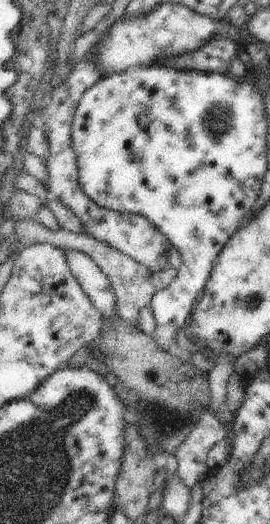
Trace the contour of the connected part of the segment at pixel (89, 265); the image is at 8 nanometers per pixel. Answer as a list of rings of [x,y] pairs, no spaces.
[[[75,249],[66,251],[65,256],[72,275],[91,299],[92,305],[104,316],[104,320],[108,322],[110,319],[118,318],[118,313],[114,310],[117,305],[116,296],[100,267],[89,255]]]

